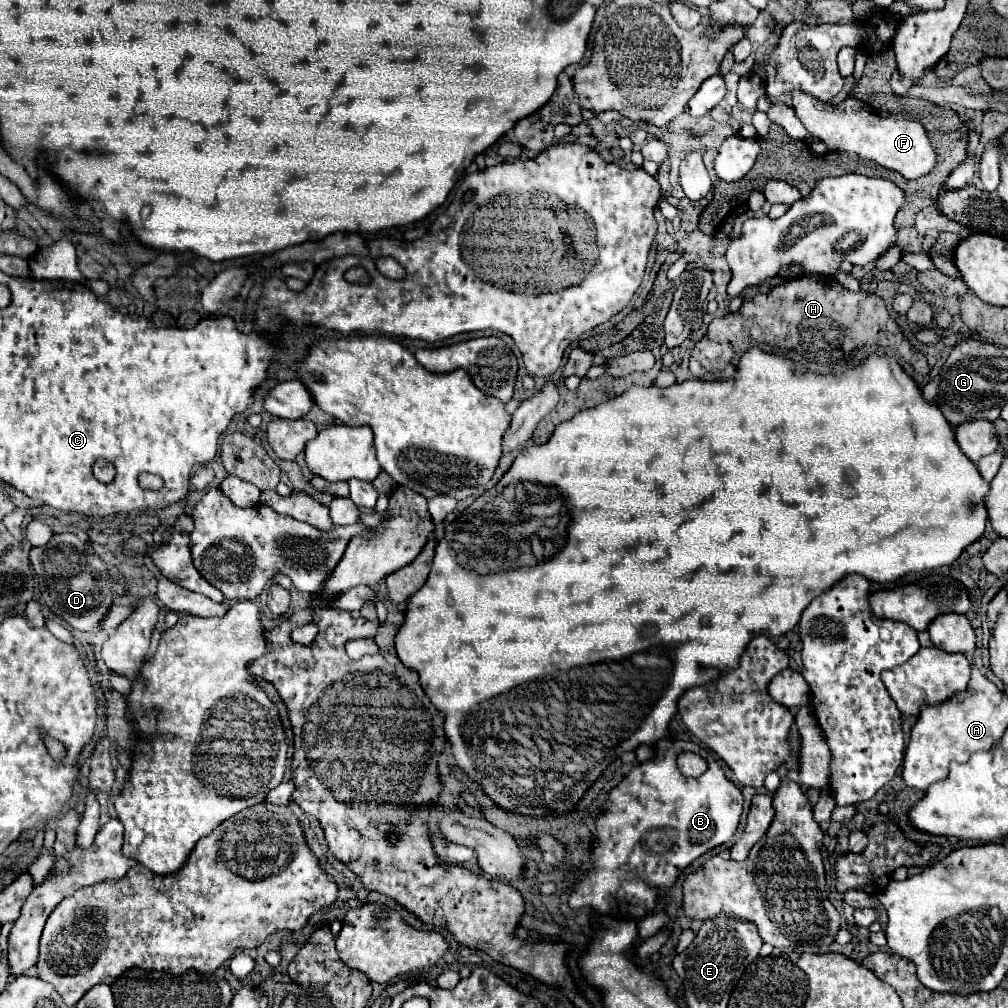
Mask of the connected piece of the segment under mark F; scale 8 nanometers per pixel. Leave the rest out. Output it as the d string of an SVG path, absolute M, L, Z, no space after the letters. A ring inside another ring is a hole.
M799 91L793 95L793 109L803 123L803 127L817 139L821 139L829 151L847 151L857 153L863 159L875 161L877 165L901 173L905 179L919 179L931 173L937 165L937 153L929 143L927 129L919 121L911 119L889 119L879 117L871 111L869 105L857 99L845 99L837 105L819 101L811 95Z

